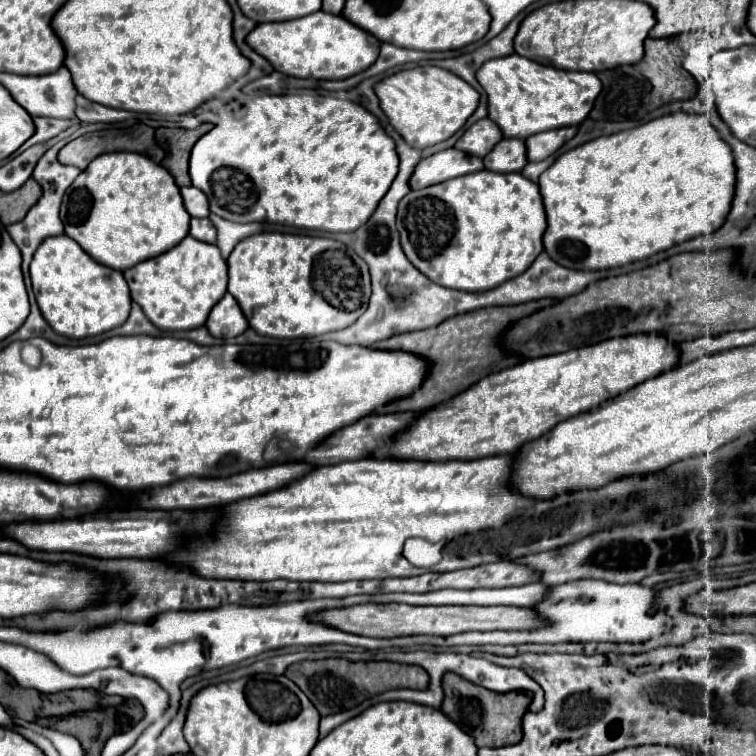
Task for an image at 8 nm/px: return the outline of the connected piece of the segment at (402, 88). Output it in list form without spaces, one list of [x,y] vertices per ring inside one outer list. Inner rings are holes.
[[[420,66],[396,72],[376,84],[380,108],[388,116],[394,130],[414,148],[434,146],[456,134],[478,108],[480,94],[456,74],[438,66]]]

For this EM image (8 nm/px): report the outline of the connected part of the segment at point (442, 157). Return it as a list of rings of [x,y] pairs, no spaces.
[[[448,148],[420,160],[420,164],[416,166],[410,178],[410,188],[422,190],[432,184],[440,184],[450,178],[472,174],[478,170],[484,170],[484,164],[480,158],[464,154],[456,148]]]

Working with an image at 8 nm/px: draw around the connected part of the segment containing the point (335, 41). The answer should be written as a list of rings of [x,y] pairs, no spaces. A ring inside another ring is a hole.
[[[322,10],[286,22],[258,24],[246,36],[246,42],[260,56],[264,56],[274,70],[294,78],[316,80],[340,80],[354,76],[366,70],[378,58],[380,48],[380,42],[372,34],[364,32],[342,16],[328,14]]]

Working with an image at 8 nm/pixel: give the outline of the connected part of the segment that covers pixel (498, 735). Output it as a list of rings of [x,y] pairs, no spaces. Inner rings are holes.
[[[446,672],[442,678],[444,688],[444,700],[440,710],[454,720],[466,734],[470,734],[476,740],[476,746],[488,746],[488,748],[500,748],[506,744],[516,744],[522,738],[522,716],[532,702],[532,694],[528,692],[508,692],[498,694],[492,690],[486,690],[482,686],[472,684],[470,680]]]

